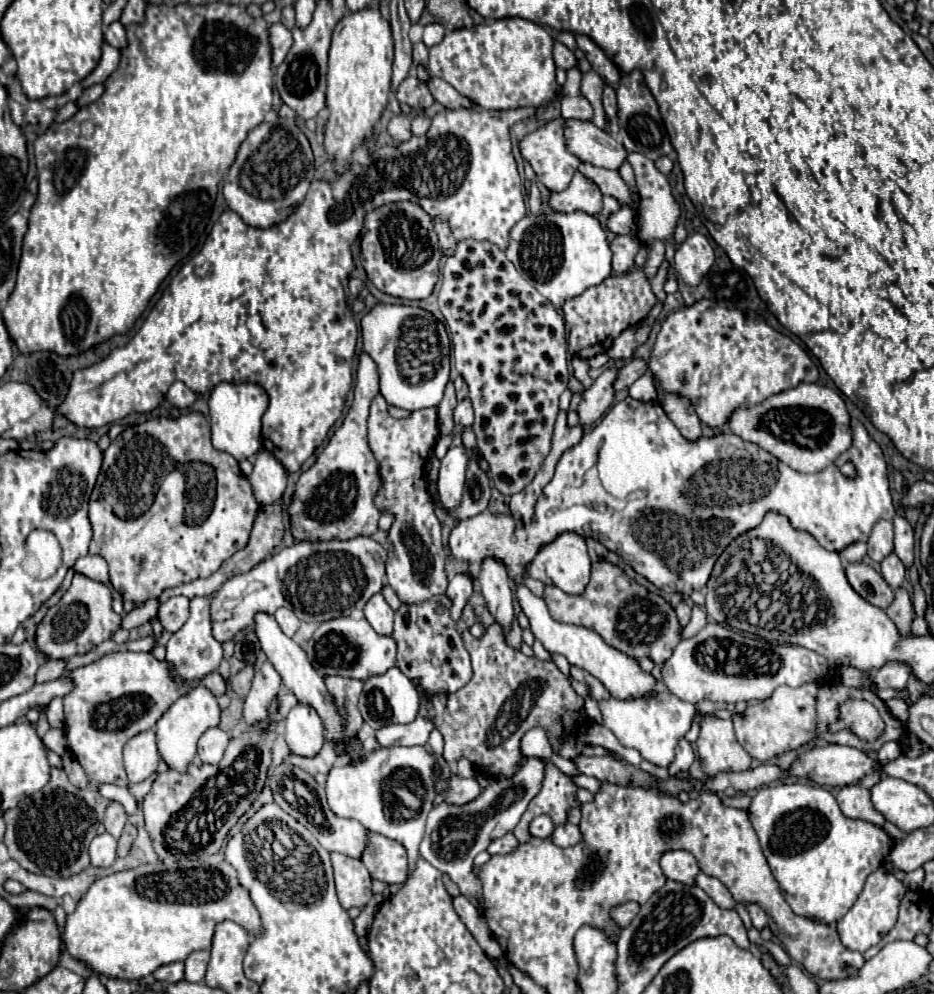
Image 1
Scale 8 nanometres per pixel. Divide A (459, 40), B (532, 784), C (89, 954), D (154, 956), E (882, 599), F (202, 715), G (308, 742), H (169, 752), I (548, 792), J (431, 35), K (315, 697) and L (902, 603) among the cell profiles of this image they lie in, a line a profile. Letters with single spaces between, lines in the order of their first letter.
A
B
C D
E
F H
G
I
J
K
L

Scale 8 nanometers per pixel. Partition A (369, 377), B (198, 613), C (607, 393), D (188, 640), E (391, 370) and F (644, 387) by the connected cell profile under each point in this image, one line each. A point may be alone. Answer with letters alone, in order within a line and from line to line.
A
B D
C
E
F

